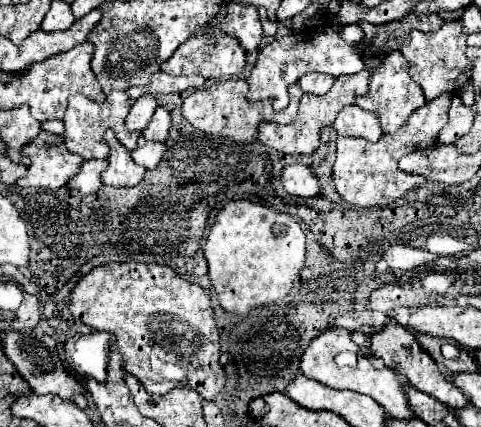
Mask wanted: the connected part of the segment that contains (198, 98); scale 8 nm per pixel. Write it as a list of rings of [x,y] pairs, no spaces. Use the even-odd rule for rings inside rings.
[[[244,79],[216,81],[208,87],[196,89],[192,95],[188,95],[182,103],[182,115],[186,117],[186,121],[190,125],[194,125],[196,129],[200,129],[204,133],[212,133],[212,135],[220,135],[220,137],[228,137],[228,139],[234,139],[234,141],[248,143],[250,139],[258,139],[258,123],[260,121],[290,123],[298,113],[298,103],[300,103],[300,97],[302,97],[302,89],[298,87],[298,83],[288,87],[290,105],[294,105],[294,109],[286,107],[282,111],[274,111],[272,101],[250,103],[246,99],[246,91],[248,91],[248,83]],[[290,113],[292,113],[292,119],[290,119]]]

